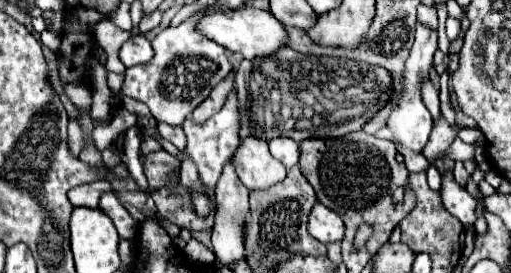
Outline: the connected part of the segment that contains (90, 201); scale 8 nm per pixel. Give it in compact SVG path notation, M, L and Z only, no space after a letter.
M97 181L97 183L87 183L81 187L71 189L69 201L73 207L89 207L95 209L99 203L99 197L103 195L103 191L111 191L111 183L107 181Z

